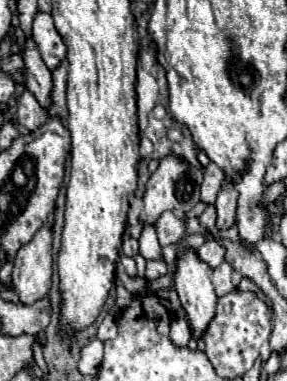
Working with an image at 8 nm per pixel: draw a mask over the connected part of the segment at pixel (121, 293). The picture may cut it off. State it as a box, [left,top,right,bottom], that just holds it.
[116,285,136,308]

